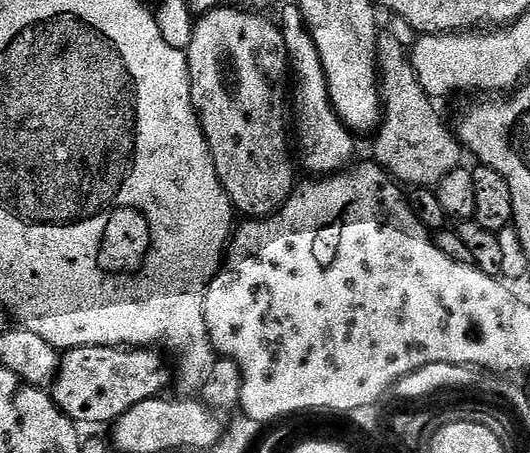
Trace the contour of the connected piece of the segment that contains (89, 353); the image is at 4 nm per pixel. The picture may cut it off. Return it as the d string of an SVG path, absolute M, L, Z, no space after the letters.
M76 347L60 356L57 373L51 380L53 404L78 425L106 423L112 425L131 405L160 396L169 381L169 371L156 350L148 347Z

